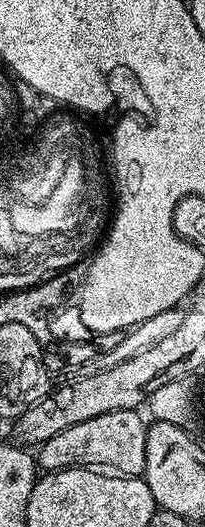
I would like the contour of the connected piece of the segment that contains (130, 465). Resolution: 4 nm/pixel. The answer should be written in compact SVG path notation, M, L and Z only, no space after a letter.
M138 408L114 409L105 415L85 419L85 423L73 423L73 427L65 427L65 431L57 431L53 439L38 446L38 468L43 471L54 471L72 467L102 467L119 475L140 476L145 467L148 422L143 421L139 412Z

